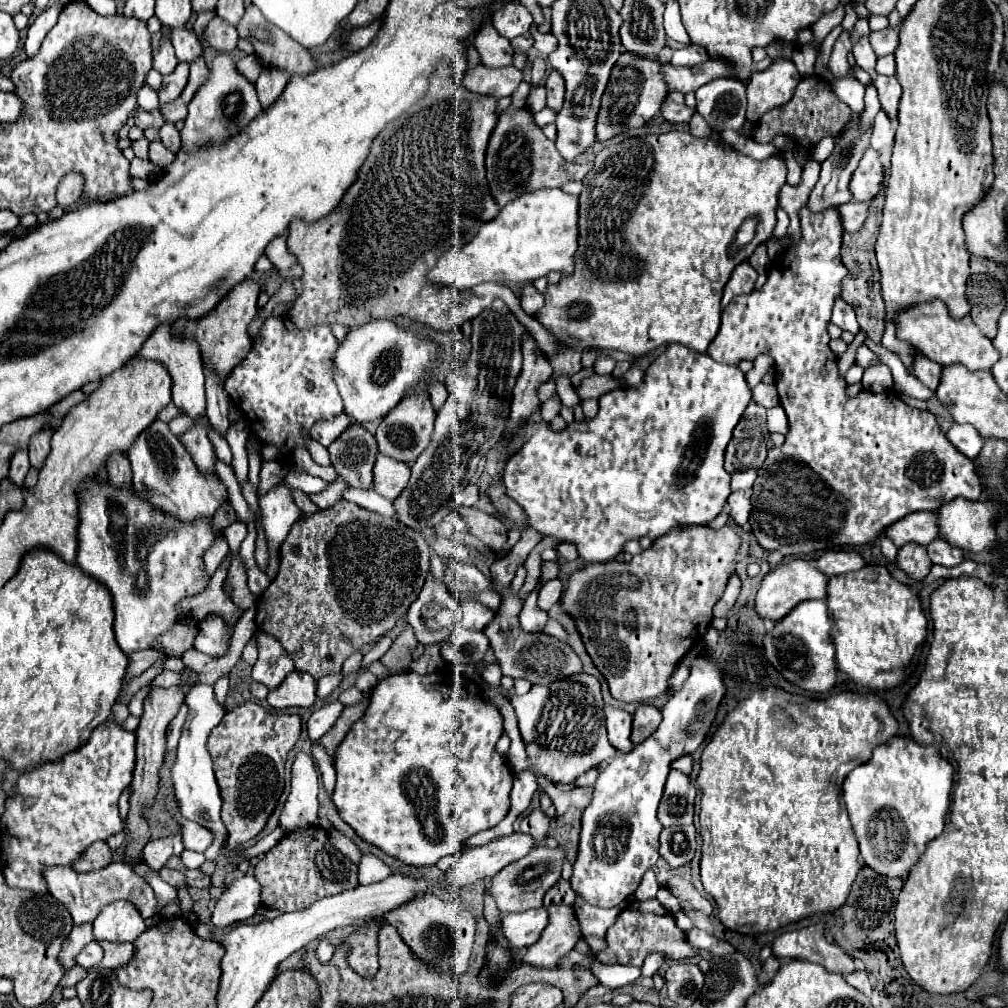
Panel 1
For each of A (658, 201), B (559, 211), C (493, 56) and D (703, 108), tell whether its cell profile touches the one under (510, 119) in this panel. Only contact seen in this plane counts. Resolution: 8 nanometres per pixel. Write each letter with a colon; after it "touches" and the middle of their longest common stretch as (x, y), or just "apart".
A: touches (585, 174)
B: touches (528, 191)
C: apart
D: apart

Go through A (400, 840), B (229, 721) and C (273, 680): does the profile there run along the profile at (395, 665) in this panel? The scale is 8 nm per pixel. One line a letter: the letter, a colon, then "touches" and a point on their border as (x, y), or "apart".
A: touches (398, 672)
B: apart
C: apart

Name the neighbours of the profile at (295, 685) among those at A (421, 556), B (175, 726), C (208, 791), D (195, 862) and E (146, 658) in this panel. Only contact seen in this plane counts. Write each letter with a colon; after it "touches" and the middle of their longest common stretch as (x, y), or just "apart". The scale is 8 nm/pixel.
A: touches (306, 672)
B: apart
C: apart
D: apart
E: apart

